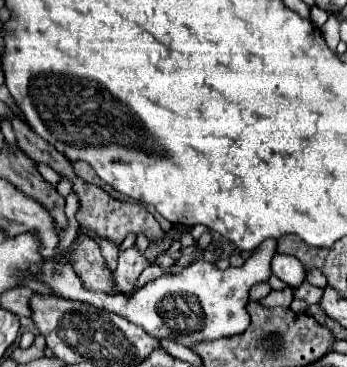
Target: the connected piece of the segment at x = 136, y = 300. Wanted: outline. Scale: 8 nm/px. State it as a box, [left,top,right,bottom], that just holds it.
[29,240,275,346]

